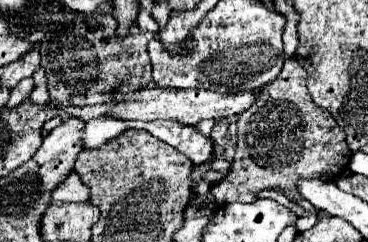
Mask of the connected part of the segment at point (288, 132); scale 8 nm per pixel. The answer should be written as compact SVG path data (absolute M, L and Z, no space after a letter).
M288 59L276 81L264 87L264 95L244 115L238 115L238 145L232 171L220 185L212 187L212 195L218 205L234 201L252 203L260 191L280 187L290 201L296 201L300 199L296 179L318 177L332 181L348 165L350 155L344 129L338 127L326 109L312 101L306 89L304 67Z

